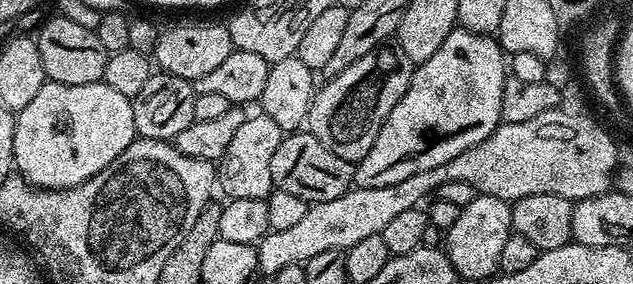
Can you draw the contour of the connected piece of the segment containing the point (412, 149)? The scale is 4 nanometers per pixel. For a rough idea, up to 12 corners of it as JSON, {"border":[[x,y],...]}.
{"border":[[452,29],[355,166],[442,167],[501,124],[506,54]]}

